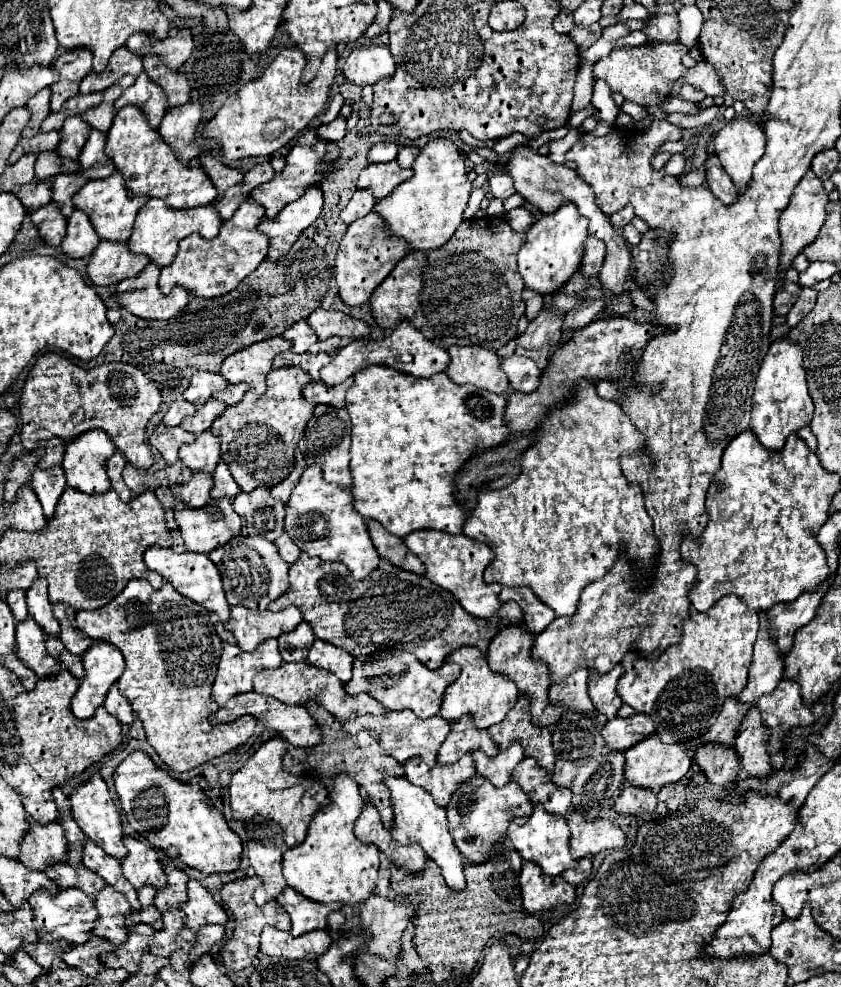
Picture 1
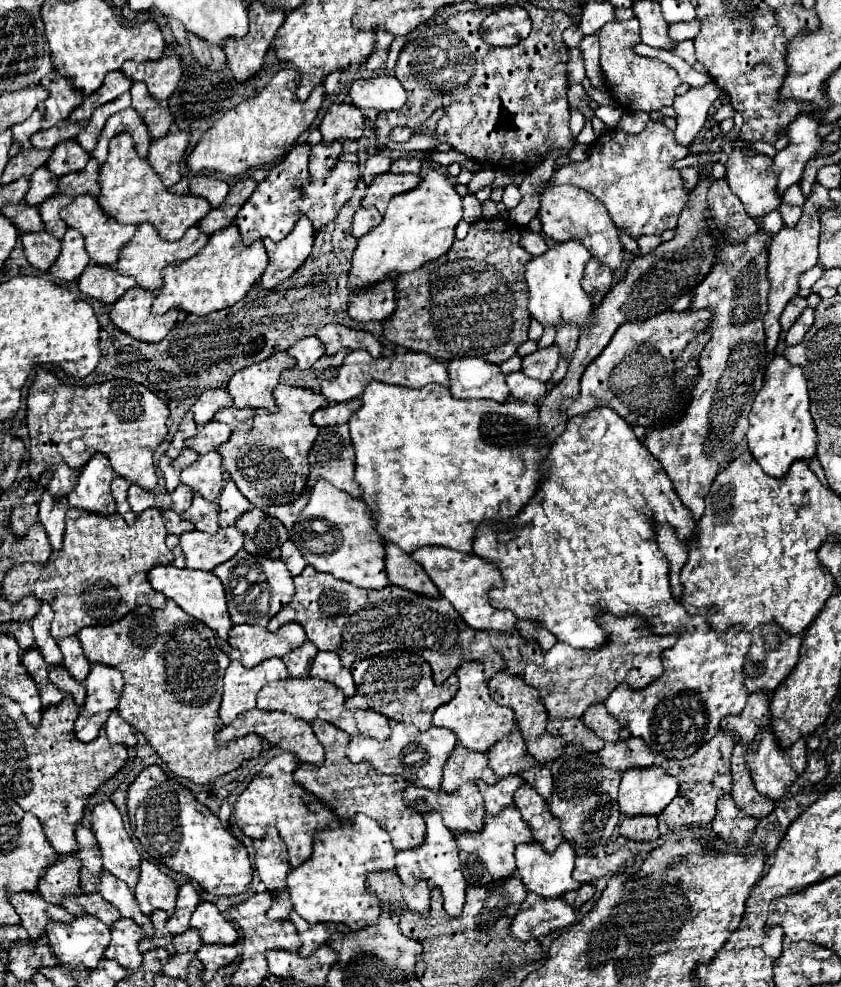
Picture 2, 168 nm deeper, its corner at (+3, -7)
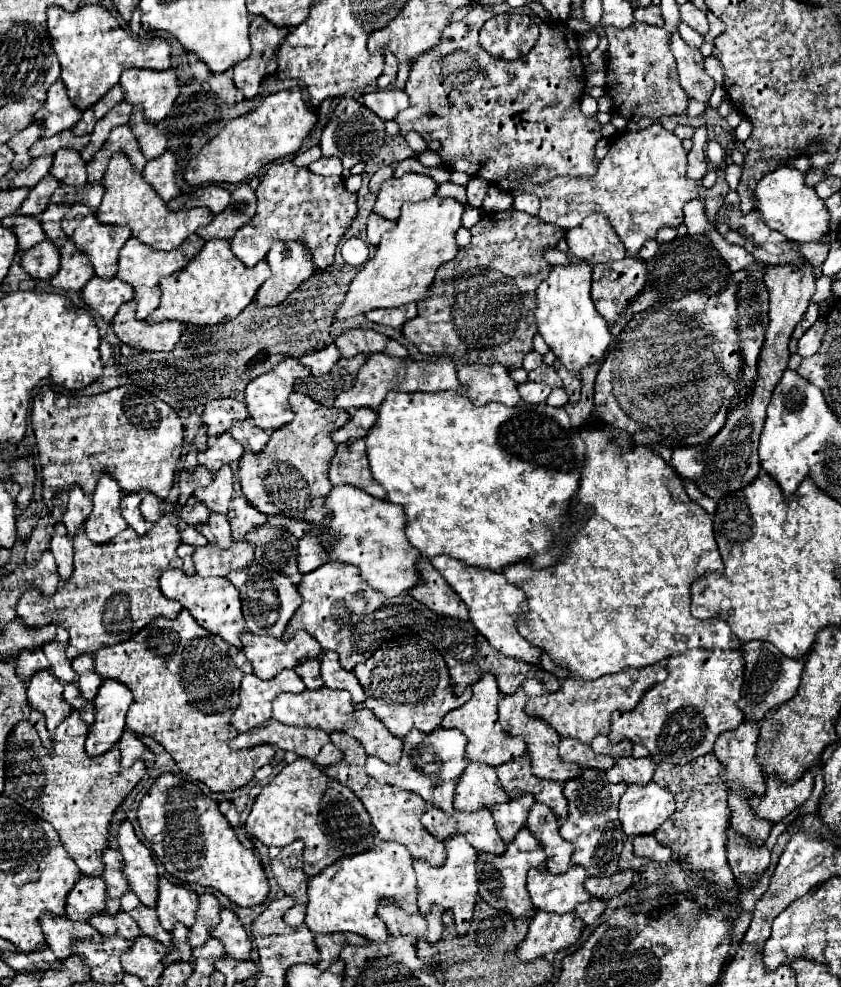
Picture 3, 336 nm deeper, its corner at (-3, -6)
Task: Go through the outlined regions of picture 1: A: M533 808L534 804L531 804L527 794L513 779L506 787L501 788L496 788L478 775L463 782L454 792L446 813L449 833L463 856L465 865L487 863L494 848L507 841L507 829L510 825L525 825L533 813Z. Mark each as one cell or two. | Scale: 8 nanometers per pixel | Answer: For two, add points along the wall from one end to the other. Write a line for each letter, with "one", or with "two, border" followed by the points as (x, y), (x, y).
A: one

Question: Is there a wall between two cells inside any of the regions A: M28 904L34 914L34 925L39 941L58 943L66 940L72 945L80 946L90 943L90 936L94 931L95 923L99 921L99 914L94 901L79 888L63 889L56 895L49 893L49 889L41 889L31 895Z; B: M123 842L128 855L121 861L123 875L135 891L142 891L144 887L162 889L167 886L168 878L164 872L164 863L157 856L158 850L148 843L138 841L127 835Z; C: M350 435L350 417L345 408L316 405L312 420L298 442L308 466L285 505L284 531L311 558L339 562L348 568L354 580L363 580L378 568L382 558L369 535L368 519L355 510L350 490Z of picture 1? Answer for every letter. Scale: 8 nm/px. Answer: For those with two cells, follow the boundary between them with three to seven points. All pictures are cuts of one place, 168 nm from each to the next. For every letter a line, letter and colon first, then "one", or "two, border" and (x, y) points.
A: one
B: one
C: two, border (308, 465), (316, 464), (327, 481), (349, 488)

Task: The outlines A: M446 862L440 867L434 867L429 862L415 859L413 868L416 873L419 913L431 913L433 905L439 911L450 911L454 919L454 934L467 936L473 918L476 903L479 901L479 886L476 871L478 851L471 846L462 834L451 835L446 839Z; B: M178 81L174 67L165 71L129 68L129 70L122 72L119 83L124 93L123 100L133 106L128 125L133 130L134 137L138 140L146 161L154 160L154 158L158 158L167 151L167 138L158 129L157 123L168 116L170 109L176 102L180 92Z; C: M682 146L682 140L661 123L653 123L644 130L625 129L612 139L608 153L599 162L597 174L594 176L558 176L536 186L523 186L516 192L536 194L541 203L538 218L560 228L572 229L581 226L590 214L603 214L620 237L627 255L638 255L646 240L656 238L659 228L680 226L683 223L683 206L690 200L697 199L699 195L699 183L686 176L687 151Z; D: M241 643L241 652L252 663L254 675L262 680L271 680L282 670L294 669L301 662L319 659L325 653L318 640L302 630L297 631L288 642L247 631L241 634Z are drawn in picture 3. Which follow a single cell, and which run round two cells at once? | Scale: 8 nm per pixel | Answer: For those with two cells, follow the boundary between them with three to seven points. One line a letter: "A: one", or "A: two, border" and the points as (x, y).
A: one
B: two, border (133, 107), (138, 106), (143, 118), (149, 123), (156, 124)
C: one
D: one

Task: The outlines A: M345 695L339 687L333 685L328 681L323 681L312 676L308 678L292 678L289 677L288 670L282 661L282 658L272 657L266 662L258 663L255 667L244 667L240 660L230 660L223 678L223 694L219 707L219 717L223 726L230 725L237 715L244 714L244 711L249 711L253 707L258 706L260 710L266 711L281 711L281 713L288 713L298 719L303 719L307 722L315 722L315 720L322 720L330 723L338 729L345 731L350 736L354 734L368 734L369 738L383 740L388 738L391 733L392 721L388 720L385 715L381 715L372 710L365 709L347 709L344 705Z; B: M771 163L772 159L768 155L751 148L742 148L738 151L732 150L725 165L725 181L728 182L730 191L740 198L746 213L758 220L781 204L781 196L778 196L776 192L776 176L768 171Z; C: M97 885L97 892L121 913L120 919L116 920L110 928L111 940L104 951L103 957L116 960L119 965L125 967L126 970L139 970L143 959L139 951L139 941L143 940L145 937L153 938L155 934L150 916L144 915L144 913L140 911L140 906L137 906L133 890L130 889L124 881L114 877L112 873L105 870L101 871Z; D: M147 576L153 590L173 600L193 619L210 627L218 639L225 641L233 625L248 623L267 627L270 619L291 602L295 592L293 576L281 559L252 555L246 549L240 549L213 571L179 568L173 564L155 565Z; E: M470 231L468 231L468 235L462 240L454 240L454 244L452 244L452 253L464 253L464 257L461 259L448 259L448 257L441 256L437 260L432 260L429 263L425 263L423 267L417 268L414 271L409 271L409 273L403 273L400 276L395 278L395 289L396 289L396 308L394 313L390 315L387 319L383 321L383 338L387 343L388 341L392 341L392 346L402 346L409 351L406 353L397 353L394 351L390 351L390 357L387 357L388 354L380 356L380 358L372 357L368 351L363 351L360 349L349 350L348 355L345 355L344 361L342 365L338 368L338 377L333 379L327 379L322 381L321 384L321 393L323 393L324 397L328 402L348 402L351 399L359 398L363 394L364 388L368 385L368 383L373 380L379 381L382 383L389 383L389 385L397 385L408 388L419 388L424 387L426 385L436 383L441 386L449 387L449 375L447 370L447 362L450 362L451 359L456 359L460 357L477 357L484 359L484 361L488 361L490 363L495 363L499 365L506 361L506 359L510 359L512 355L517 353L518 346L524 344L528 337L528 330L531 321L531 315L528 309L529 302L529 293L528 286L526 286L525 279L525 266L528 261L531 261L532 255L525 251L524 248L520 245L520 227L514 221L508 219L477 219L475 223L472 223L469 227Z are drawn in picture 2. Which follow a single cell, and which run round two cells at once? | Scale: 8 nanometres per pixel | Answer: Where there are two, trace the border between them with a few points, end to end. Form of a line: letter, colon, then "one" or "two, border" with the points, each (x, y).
A: two, border (288, 675), (286, 678), (267, 682), (256, 693), (257, 705)
B: one
C: two, border (121, 917), (131, 918), (146, 936)
D: two, border (213, 571), (213, 574), (223, 587), (227, 613), (233, 624)
E: two, border (409, 351), (427, 352), (445, 363)

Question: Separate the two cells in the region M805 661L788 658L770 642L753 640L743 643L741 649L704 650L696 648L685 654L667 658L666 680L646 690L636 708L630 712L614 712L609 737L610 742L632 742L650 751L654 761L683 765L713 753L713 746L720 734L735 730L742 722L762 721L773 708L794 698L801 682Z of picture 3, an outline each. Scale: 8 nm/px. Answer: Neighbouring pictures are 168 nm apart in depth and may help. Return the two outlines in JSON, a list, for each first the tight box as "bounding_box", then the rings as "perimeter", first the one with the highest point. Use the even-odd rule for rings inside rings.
[{"bounding_box":[737,640,805,723],"perimeter":[[[759,640],[743,643],[741,652],[744,658],[744,677],[737,706],[743,713],[744,721],[759,723],[768,711],[794,698],[805,661],[788,658],[770,642]]]},{"bounding_box":[608,648,744,764],"perimeter":[[[696,648],[667,658],[666,671],[666,680],[646,690],[634,710],[614,712],[608,737],[612,743],[629,741],[646,747],[657,763],[688,764],[713,753],[718,736],[744,722],[737,706],[743,686],[744,658],[741,649]]]}]

